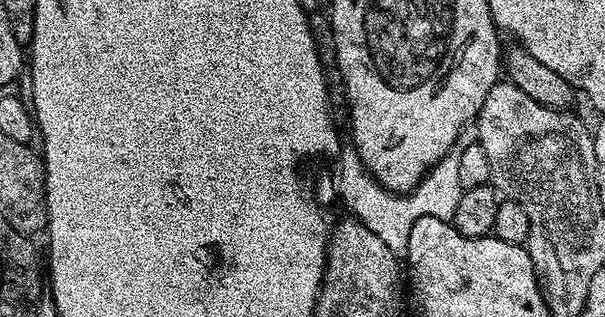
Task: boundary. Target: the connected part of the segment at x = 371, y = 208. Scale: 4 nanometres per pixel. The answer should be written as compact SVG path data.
M456 144L451 151L440 160L419 183L407 194L395 194L392 190L385 189L377 179L366 172L359 174L334 175L333 181L337 191L337 198L343 201L347 208L346 213L355 218L373 236L385 240L389 252L396 256L406 255L409 248L409 232L413 232L413 224L421 220L421 216L437 216L448 220L454 219L457 212L457 200L461 200L461 152L463 146Z

